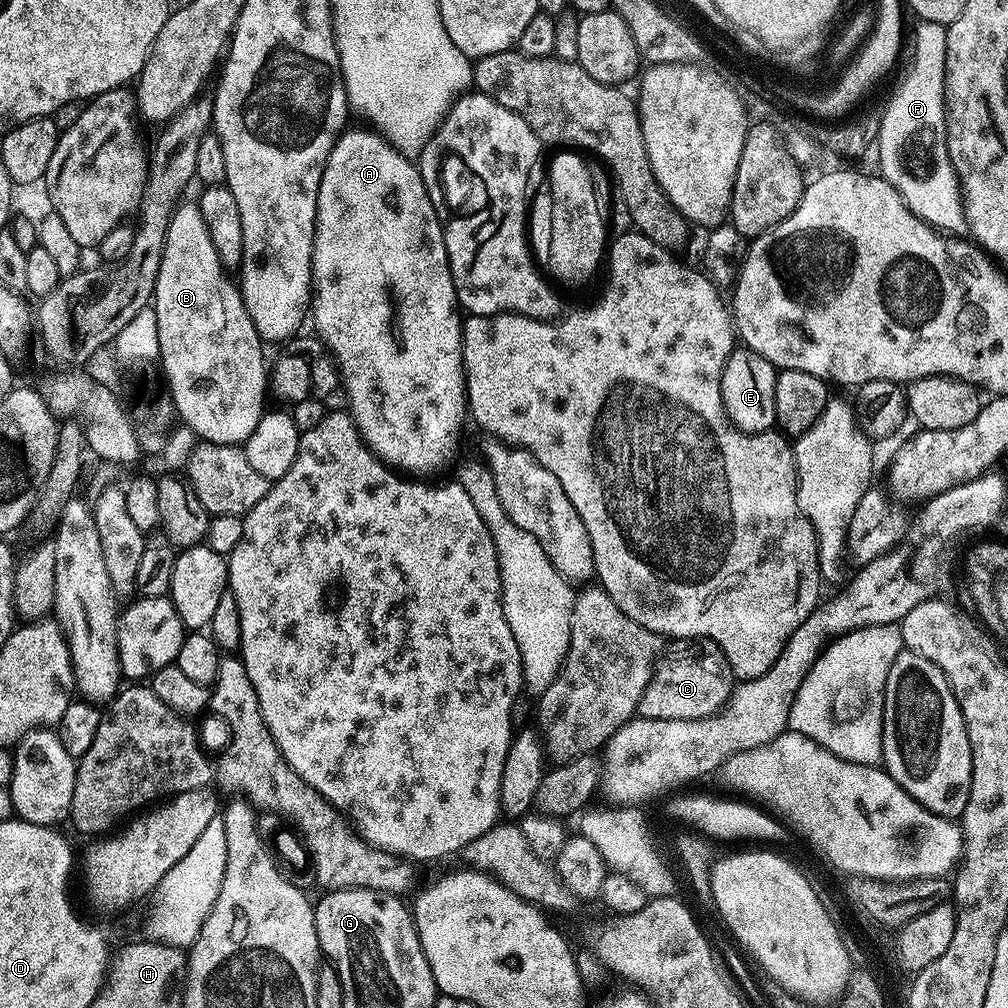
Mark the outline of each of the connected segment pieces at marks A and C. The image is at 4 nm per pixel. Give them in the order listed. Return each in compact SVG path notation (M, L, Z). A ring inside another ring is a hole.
M351 128L341 132L339 138L336 139L336 144L330 150L328 161L324 167L322 182L318 186L316 249L312 255L314 295L310 300L310 312L313 317L316 315L317 330L315 329L315 331L318 333L319 339L323 340L325 348L332 353L340 365L344 388L348 390L349 405L347 404L347 407L352 413L352 420L357 424L360 437L385 463L397 466L402 470L412 468L416 471L413 473L424 474L420 472L428 472L431 468L436 468L451 458L452 451L455 450L456 443L460 440L460 427L464 424L464 416L466 420L462 358L464 333L454 282L450 274L450 262L446 254L444 226L440 222L434 202L430 202L426 182L422 178L417 161L401 152L391 140L385 138L379 131L376 133L367 132L364 128Z
M700 640L697 643L697 648L693 652L688 652L685 656L680 656L677 660L672 660L669 664L661 663L652 675L652 681L648 684L646 690L640 699L640 707L638 709L639 715L646 720L706 720L709 717L717 715L729 703L732 698L734 689L734 677L732 674L732 667L726 662L726 658L722 654L722 650L712 640Z

